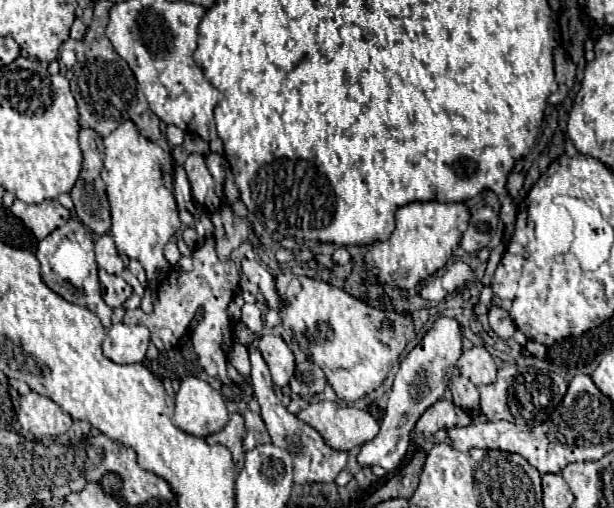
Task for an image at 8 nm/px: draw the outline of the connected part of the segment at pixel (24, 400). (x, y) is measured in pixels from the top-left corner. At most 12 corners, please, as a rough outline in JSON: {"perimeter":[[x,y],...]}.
{"perimeter":[[37,392],[20,397],[17,421],[40,440],[61,436],[71,416]]}

